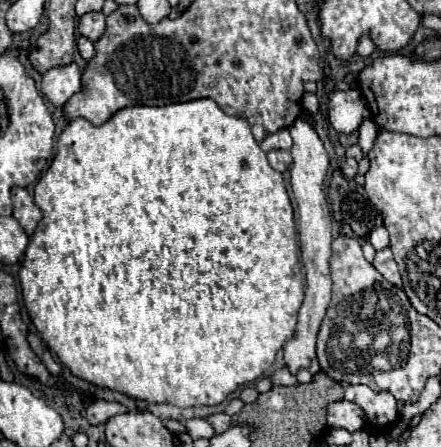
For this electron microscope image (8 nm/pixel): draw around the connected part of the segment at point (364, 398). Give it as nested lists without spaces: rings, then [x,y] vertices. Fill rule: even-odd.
[[[348,384],[344,398],[354,402],[364,412],[365,428],[372,430],[376,424],[380,424],[380,428],[386,428],[398,420],[396,398],[386,390],[374,392],[364,384]]]

